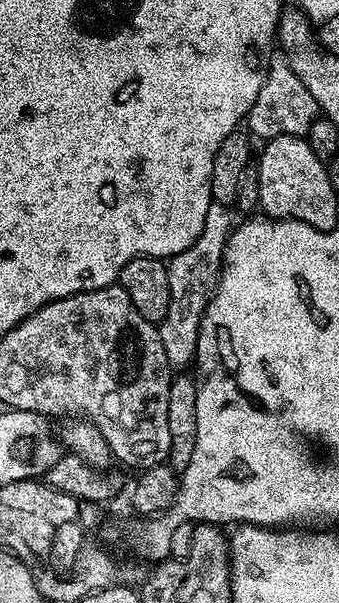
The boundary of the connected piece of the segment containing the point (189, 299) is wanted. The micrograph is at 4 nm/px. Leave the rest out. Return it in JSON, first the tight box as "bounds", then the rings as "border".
{"bounds":[157,201,233,367],"border":[[[212,201],[205,215],[205,227],[201,227],[201,235],[197,235],[195,242],[185,247],[185,251],[167,261],[169,311],[165,311],[165,319],[158,322],[157,328],[161,335],[161,347],[165,347],[165,355],[172,367],[190,366],[197,351],[199,324],[219,285],[219,272],[223,269],[223,252],[233,228],[231,213],[228,206]]]}

